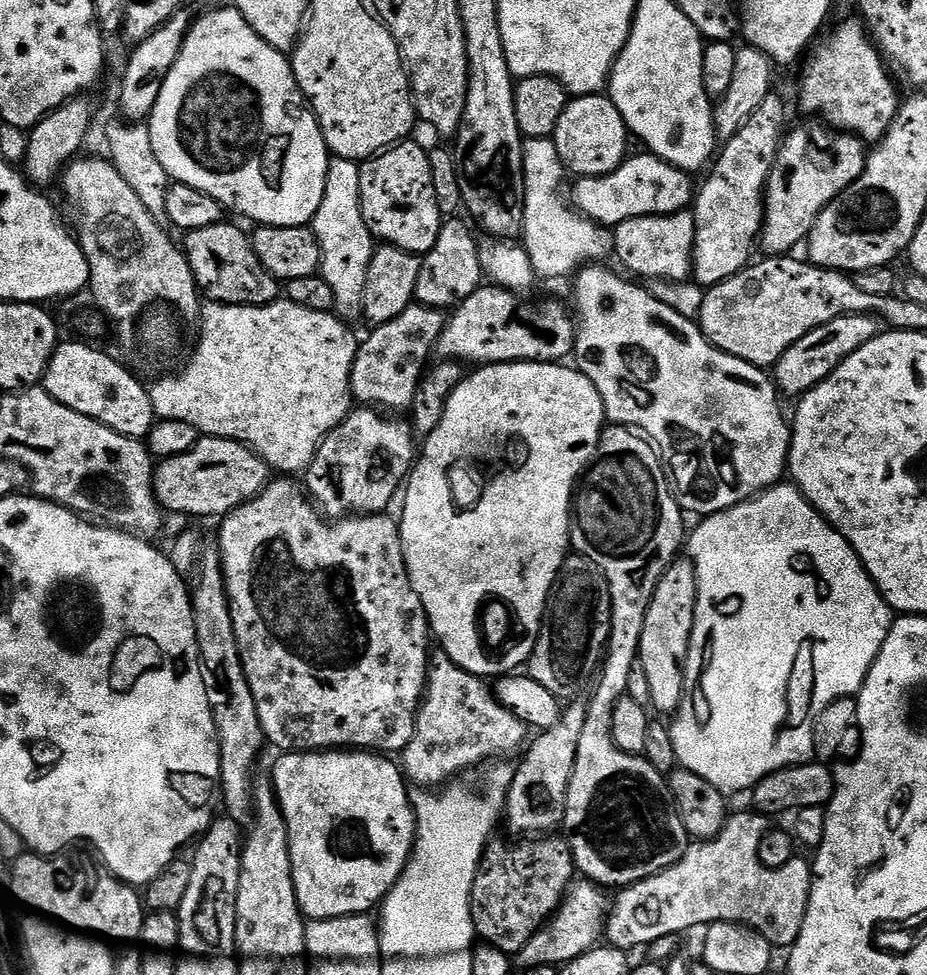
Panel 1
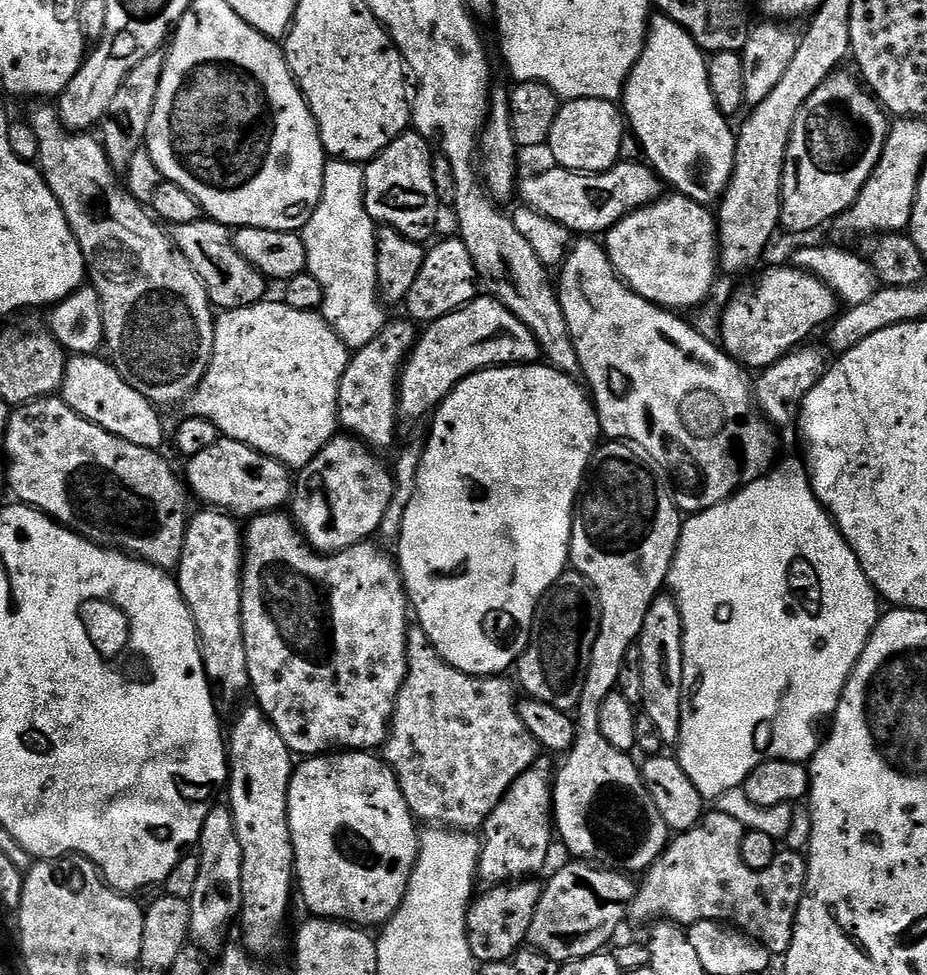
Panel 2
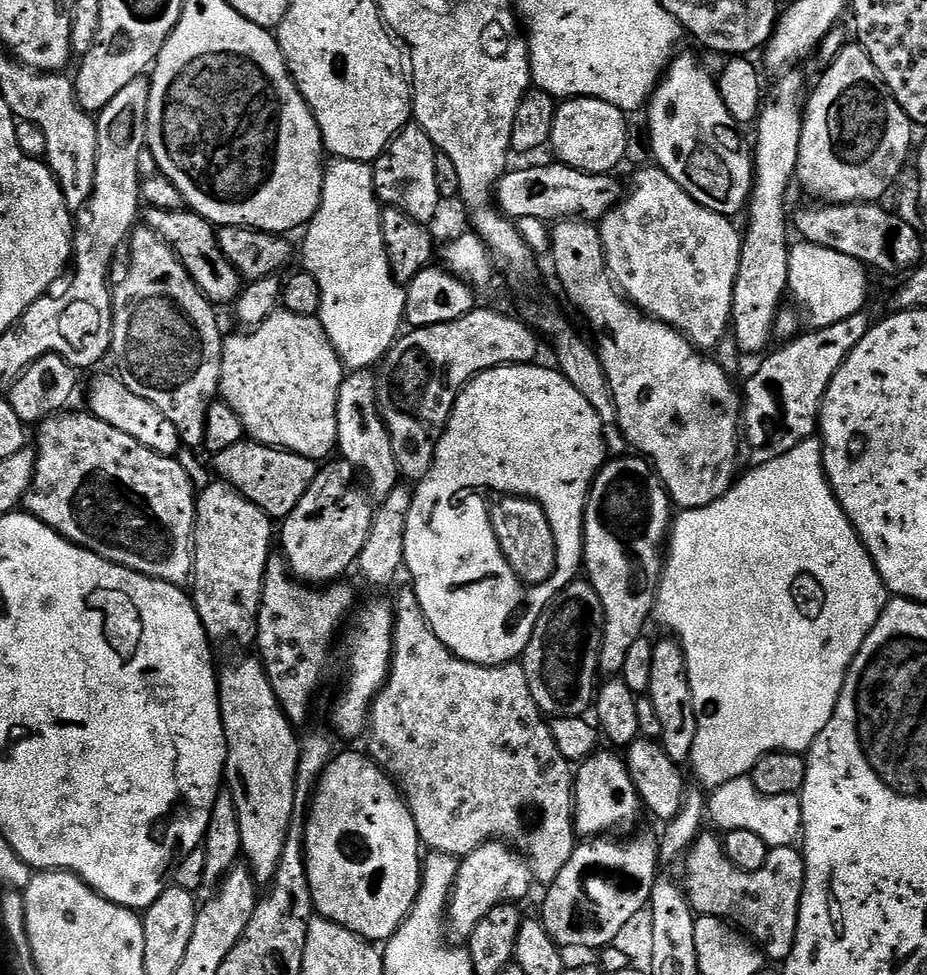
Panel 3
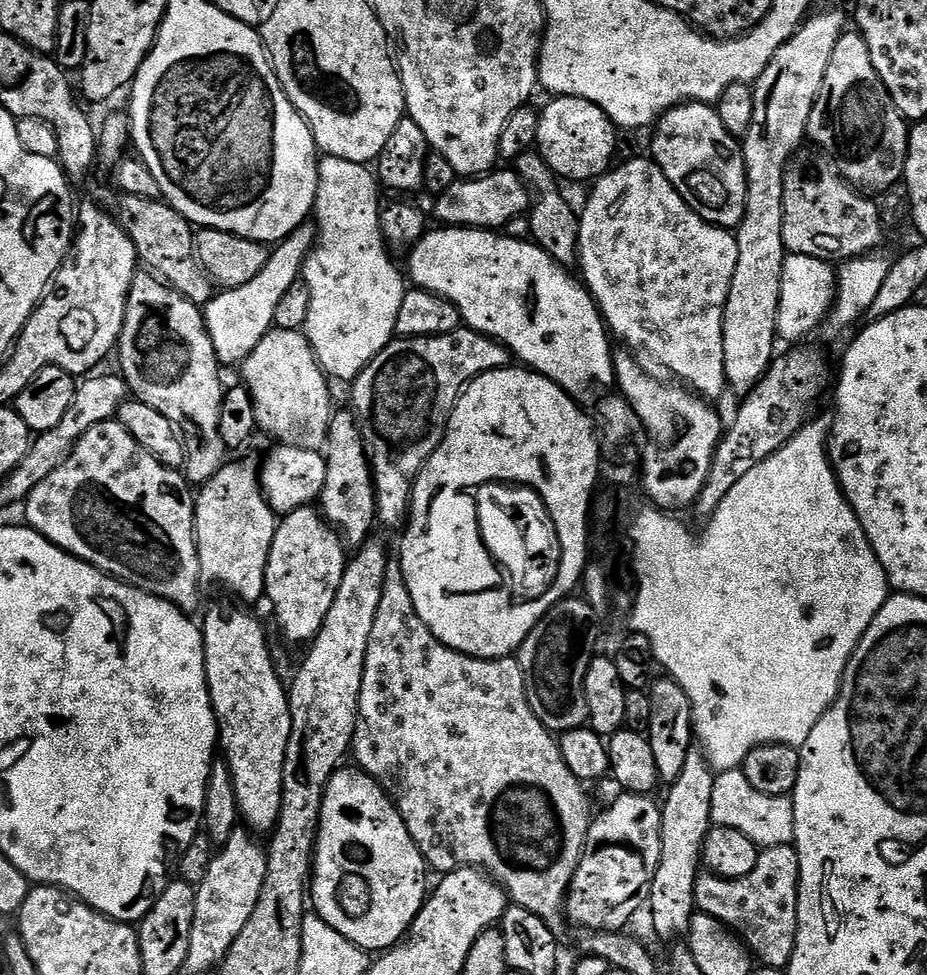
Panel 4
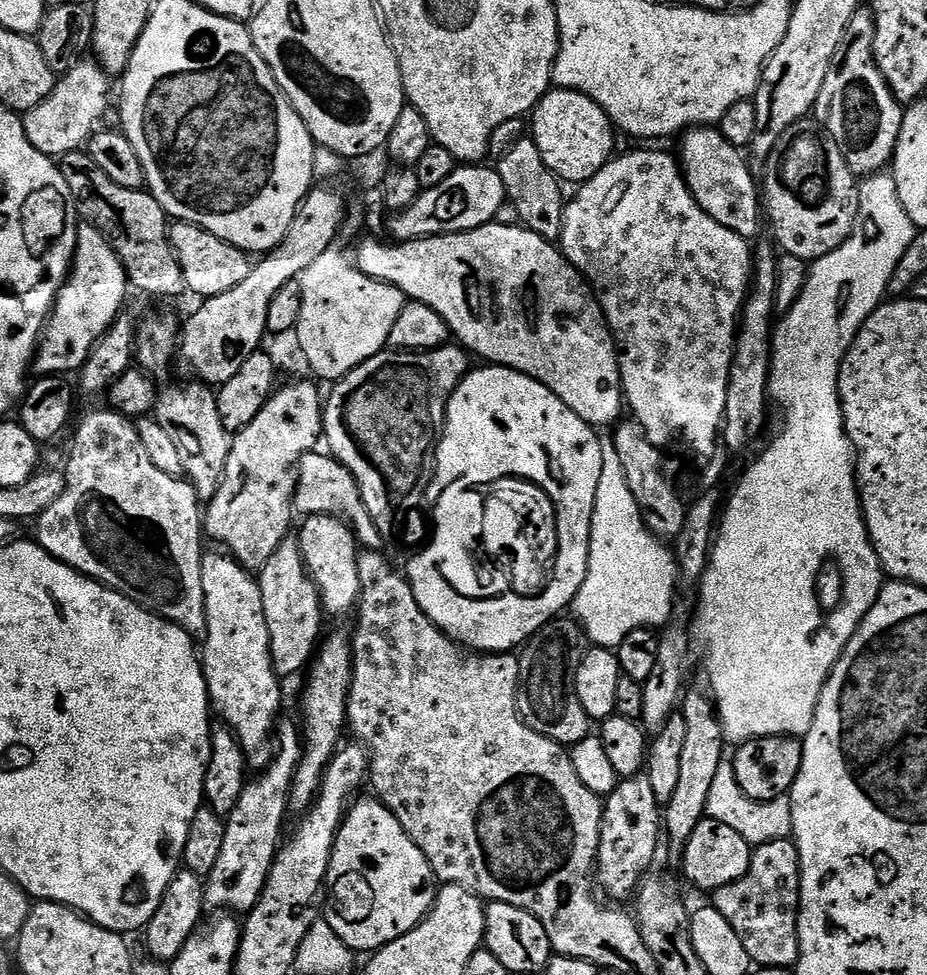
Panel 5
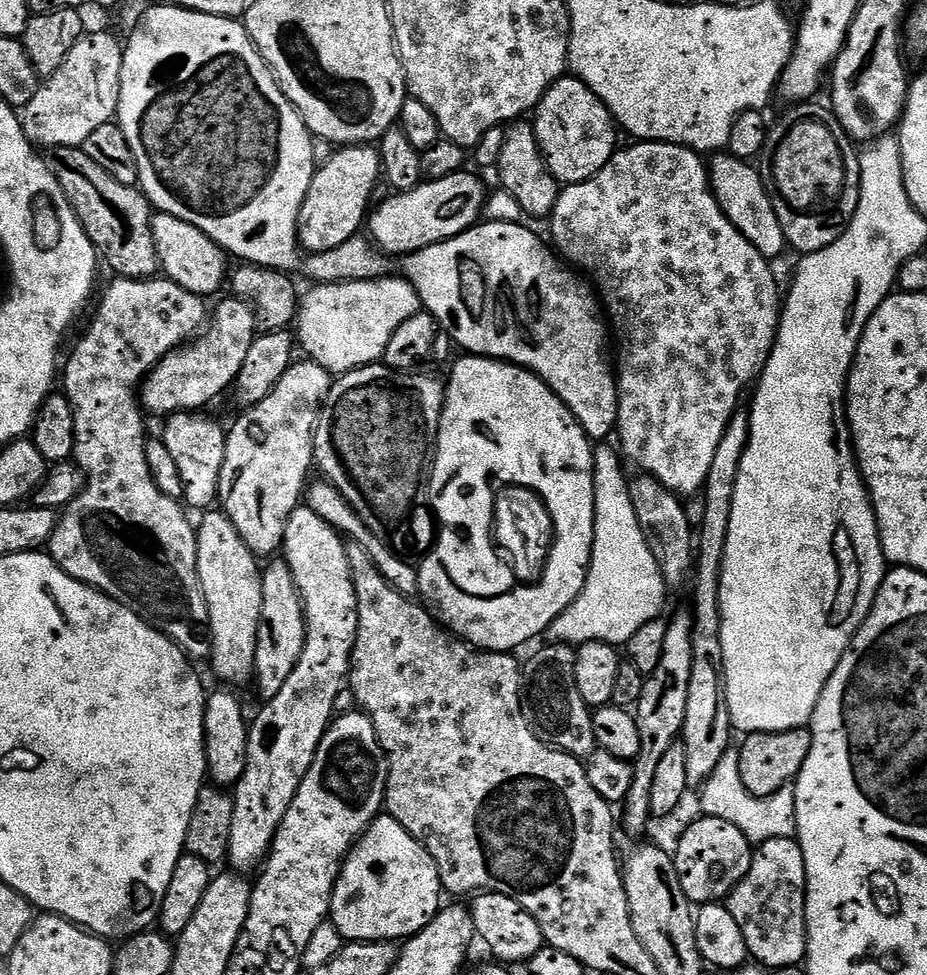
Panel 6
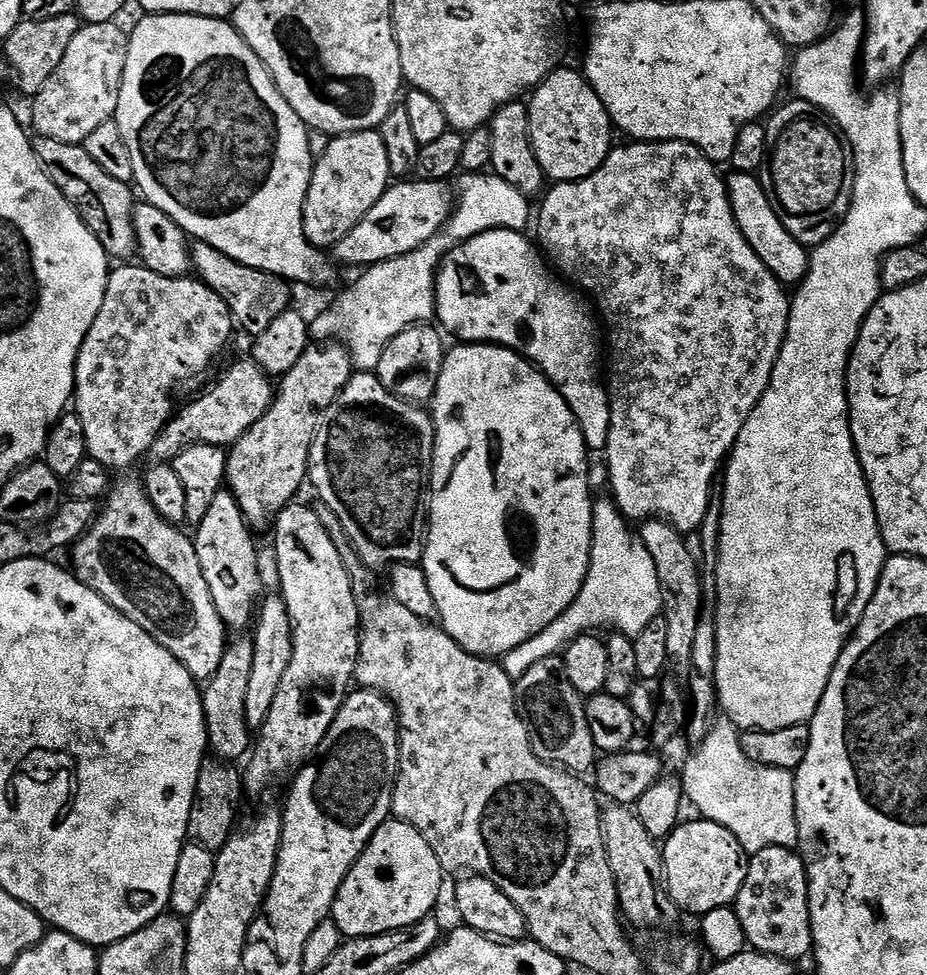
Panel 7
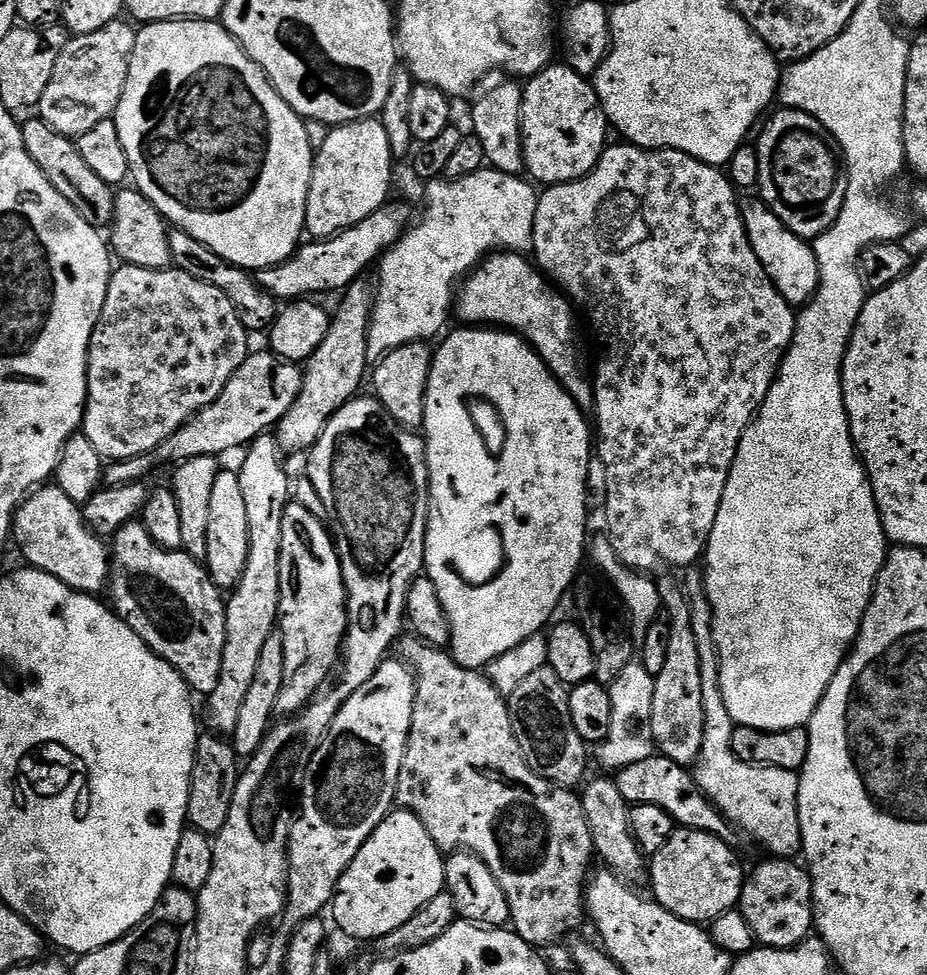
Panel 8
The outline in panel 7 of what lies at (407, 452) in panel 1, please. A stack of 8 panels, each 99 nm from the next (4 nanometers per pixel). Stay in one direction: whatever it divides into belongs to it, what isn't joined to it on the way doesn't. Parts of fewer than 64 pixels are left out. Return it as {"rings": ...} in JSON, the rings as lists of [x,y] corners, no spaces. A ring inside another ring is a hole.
{"rings":[[[265,595],[261,599],[258,613],[254,618],[255,628],[256,633],[251,633],[250,636],[254,646],[254,667],[250,670],[250,683],[246,685],[246,722],[249,728],[258,730],[266,722],[266,714],[270,714],[270,706],[274,706],[278,685],[282,682],[287,668],[290,667],[290,658],[294,654],[292,619],[286,610],[283,596]]]}

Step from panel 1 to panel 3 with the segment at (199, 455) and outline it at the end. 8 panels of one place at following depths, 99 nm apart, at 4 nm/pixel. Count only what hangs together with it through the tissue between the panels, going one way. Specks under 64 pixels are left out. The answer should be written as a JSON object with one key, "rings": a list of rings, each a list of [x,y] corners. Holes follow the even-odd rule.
{"rings":[[[245,438],[240,443],[230,446],[226,450],[215,453],[216,472],[223,483],[230,485],[254,506],[258,506],[268,516],[283,518],[289,516],[298,506],[302,494],[314,482],[318,471],[315,460],[307,460],[284,448],[271,448],[265,444],[257,444],[251,438]]]}

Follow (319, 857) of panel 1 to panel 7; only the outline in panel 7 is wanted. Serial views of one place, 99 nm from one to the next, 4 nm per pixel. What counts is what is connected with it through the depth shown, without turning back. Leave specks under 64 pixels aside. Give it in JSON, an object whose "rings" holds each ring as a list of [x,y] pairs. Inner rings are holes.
{"rings":[[[395,818],[384,821],[380,829],[372,835],[372,840],[364,847],[364,853],[354,862],[338,890],[332,904],[331,919],[338,926],[341,937],[377,936],[393,932],[418,923],[422,918],[433,915],[432,907],[440,896],[440,887],[444,884],[446,873],[441,868],[430,842],[414,826]]]}

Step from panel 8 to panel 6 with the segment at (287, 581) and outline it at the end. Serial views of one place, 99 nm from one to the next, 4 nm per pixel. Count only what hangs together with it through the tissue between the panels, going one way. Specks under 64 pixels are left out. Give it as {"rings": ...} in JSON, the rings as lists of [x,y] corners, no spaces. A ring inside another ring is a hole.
{"rings":[[[293,518],[286,526],[282,558],[290,566],[290,574],[300,592],[300,601],[304,603],[304,619],[308,621],[306,642],[302,650],[302,658],[298,658],[298,666],[294,666],[294,674],[290,674],[286,686],[282,686],[278,698],[267,701],[263,705],[264,709],[257,714],[256,720],[254,716],[248,729],[246,770],[242,770],[242,778],[236,783],[232,796],[234,823],[230,826],[227,863],[232,864],[231,871],[236,874],[249,874],[248,872],[252,871],[255,873],[268,859],[268,851],[272,848],[278,826],[282,818],[286,818],[286,810],[290,810],[290,802],[294,802],[298,794],[298,786],[302,778],[306,778],[314,762],[314,754],[326,734],[328,725],[334,719],[334,713],[337,711],[335,710],[336,699],[339,698],[343,688],[345,691],[346,681],[350,676],[352,651],[356,645],[356,635],[360,625],[348,550],[341,533],[325,520],[300,519]]]}

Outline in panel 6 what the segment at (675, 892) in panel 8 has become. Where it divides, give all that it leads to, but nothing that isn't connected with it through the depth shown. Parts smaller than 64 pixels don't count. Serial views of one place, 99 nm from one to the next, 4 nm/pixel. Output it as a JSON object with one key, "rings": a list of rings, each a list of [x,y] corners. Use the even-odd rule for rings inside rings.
{"rings":[[[701,815],[699,819],[681,834],[674,847],[674,859],[682,894],[686,894],[693,905],[703,906],[723,901],[736,889],[736,884],[746,878],[752,865],[754,845],[734,822],[726,822],[726,818]]]}

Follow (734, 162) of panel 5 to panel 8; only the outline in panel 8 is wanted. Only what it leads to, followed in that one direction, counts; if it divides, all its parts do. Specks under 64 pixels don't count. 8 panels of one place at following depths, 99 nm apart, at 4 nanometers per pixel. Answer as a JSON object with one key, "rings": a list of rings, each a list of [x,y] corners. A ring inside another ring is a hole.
{"rings":[[[759,198],[753,200],[753,204],[745,203],[742,208],[750,246],[754,246],[758,262],[762,262],[766,274],[772,279],[782,298],[786,298],[786,302],[793,306],[803,306],[812,299],[820,285],[820,267],[816,261],[815,247],[790,231],[763,200]]]}

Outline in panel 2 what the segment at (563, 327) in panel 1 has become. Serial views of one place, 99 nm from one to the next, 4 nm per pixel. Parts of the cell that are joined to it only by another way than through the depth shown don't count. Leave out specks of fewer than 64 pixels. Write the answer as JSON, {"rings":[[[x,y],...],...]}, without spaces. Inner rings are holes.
{"rings":[[[491,294],[477,295],[464,308],[434,320],[423,329],[398,377],[398,412],[408,420],[431,417],[467,376],[483,368],[534,364],[541,359],[540,343],[505,304]]]}

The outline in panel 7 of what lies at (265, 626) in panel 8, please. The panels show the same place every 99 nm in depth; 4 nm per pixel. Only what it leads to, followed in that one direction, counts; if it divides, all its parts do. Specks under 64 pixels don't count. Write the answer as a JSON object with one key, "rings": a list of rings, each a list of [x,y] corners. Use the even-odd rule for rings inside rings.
{"rings":[[[233,639],[222,654],[222,662],[218,665],[218,670],[213,674],[211,680],[203,685],[202,695],[208,746],[211,755],[217,760],[243,761],[253,747],[254,732],[246,722],[246,685],[250,683],[250,670],[253,667],[254,646],[251,639]]]}

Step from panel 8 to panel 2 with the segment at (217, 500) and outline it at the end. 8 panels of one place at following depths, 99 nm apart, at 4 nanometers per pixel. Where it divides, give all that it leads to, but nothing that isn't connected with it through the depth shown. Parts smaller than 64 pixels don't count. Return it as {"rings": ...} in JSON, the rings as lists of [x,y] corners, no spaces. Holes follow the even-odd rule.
{"rings":[[[253,706],[253,708],[244,708],[240,712],[240,717],[236,720],[236,725],[233,726],[232,732],[230,728],[230,747],[228,748],[228,759],[230,761],[230,767],[228,769],[228,783],[226,785],[226,793],[228,792],[227,803],[230,805],[230,811],[232,813],[232,820],[236,823],[236,833],[238,834],[238,842],[242,846],[242,904],[240,906],[240,915],[238,917],[239,923],[244,923],[244,940],[243,943],[247,945],[253,953],[261,954],[260,952],[265,952],[266,955],[272,956],[275,952],[280,952],[284,948],[284,923],[288,920],[288,907],[292,904],[292,892],[294,896],[294,869],[296,866],[296,855],[294,854],[294,846],[292,845],[292,831],[290,830],[290,822],[288,821],[288,791],[290,790],[290,784],[292,782],[292,773],[294,771],[294,754],[291,752],[284,741],[284,736],[278,734],[276,727],[268,720],[268,714],[263,711],[259,706]]]}

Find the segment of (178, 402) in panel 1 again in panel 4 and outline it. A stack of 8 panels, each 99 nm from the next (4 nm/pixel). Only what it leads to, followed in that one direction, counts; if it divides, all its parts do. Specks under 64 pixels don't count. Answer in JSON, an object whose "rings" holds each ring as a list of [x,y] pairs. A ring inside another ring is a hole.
{"rings":[[[273,327],[245,358],[242,371],[242,384],[252,396],[256,423],[261,433],[269,432],[273,441],[292,444],[295,448],[320,450],[325,447],[328,427],[334,415],[332,392],[328,389],[330,380],[320,369],[303,331]]]}

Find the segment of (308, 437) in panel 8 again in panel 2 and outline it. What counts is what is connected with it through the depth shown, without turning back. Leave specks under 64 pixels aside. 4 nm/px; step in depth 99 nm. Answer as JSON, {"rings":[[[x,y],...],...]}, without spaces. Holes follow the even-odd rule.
{"rings":[[[200,510],[200,512],[191,517],[188,522],[188,529],[184,535],[184,553],[180,559],[180,566],[178,569],[178,583],[180,585],[180,592],[184,596],[184,600],[188,603],[188,608],[192,612],[192,617],[196,623],[196,629],[200,635],[200,653],[204,659],[204,669],[208,675],[208,683],[214,686],[214,692],[221,701],[224,700],[228,704],[232,704],[244,691],[249,691],[250,685],[248,682],[248,658],[246,642],[244,641],[244,622],[242,620],[242,600],[244,598],[244,532],[235,524],[237,521],[233,519],[229,513],[223,510]]]}

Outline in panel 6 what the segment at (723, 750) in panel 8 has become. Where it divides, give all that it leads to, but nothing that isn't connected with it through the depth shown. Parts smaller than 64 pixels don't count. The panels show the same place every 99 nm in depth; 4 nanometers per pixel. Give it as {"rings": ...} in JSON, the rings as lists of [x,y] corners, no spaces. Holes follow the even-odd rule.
{"rings":[[[728,751],[714,766],[714,774],[710,774],[708,781],[702,785],[699,793],[703,815],[726,818],[726,822],[734,822],[742,834],[751,840],[753,845],[759,846],[770,838],[795,837],[796,835],[796,790],[789,786],[778,790],[773,796],[755,796],[742,786],[740,773],[740,758],[735,751]]]}

